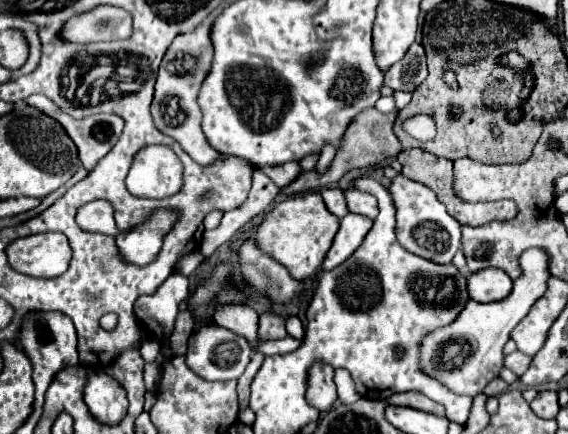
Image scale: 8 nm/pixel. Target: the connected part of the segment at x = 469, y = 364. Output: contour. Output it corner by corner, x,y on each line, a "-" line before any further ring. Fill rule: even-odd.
532,247
526,249
526,253
522,253
518,261
522,275
514,281
514,287
506,299
494,303
468,301
462,313
452,323
434,329
420,343
420,369
458,395
478,395
492,379
500,375
500,369
504,367
502,349
510,339
512,329
520,323
520,319
524,319
530,307
546,293
546,283
550,279
548,253
544,249
-
448,341
456,343
458,353
442,353

